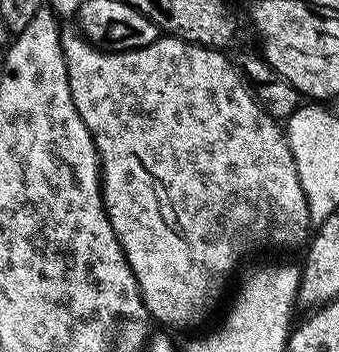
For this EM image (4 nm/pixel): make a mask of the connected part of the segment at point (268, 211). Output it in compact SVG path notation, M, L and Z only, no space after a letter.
M74 29L71 30L62 31L69 88L73 96L73 104L81 120L85 120L85 128L89 128L91 139L98 148L103 203L107 209L109 222L113 224L113 232L117 232L117 240L129 260L129 268L133 268L133 276L139 282L143 303L152 319L156 323L164 322L167 326L195 326L198 322L205 321L207 313L218 304L219 297L222 296L223 289L226 288L227 281L235 270L235 265L254 246L301 245L302 247L308 241L307 229L312 229L313 226L311 213L297 176L296 162L288 146L284 127L259 107L252 91L240 80L232 61L230 64L225 58L227 56L214 47L194 45L180 38L164 35L143 49L104 52L92 46L82 34Z

